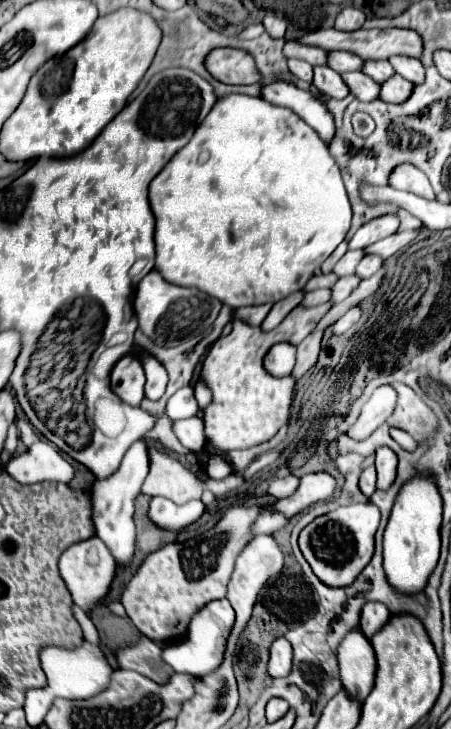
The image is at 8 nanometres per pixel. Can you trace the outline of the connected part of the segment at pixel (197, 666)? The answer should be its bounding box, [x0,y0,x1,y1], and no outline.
[160,598,234,676]

